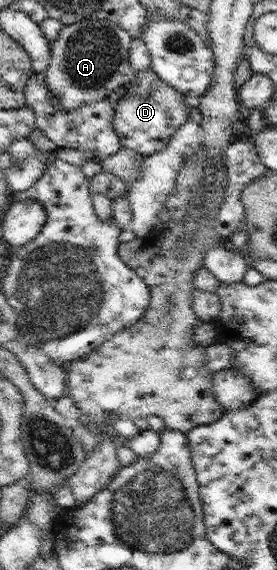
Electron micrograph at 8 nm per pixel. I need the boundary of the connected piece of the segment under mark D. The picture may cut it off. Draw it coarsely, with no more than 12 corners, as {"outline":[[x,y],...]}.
{"outline":[[133,71],[112,124],[120,144],[164,150],[188,122],[186,95]]}

